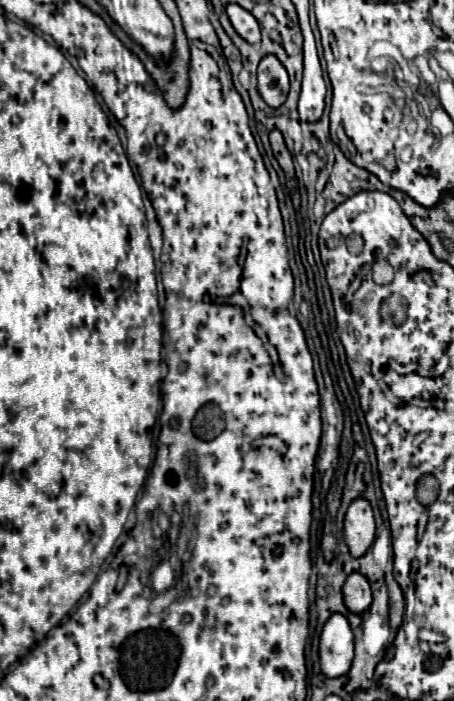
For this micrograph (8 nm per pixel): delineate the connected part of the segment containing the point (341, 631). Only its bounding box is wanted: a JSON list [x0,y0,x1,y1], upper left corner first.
[320,614,354,678]

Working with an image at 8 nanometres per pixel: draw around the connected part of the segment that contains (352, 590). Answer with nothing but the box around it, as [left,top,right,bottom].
[342,572,372,614]

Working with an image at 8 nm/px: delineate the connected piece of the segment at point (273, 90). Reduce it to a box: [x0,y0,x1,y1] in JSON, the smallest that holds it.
[258,56,288,108]

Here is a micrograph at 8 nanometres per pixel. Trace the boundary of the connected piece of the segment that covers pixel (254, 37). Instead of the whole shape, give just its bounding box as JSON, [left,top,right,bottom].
[226,4,260,44]

